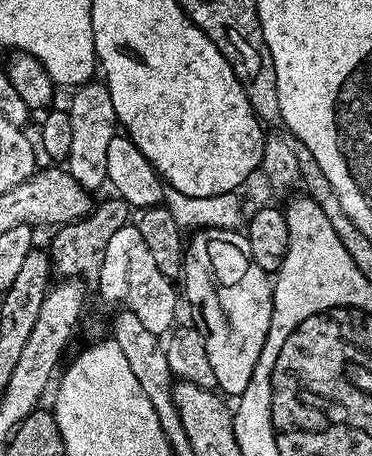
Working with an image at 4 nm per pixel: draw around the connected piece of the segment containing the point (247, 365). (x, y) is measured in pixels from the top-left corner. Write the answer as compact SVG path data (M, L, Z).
M201 228L193 231L187 237L184 250L183 280L184 292L188 295L188 304L196 311L197 321L195 320L195 323L199 325L202 338L206 342L206 354L210 358L210 370L214 370L216 388L225 397L231 398L232 396L232 398L238 398L244 393L246 386L250 386L250 378L254 374L254 366L258 366L258 358L262 354L262 346L266 342L266 334L270 330L270 322L272 321L272 293L274 291L273 281L270 279L269 273L264 272L262 266L258 266L258 262L254 262L254 258L250 258L250 242L248 241L247 235L240 230L232 231L230 229L220 228Z

